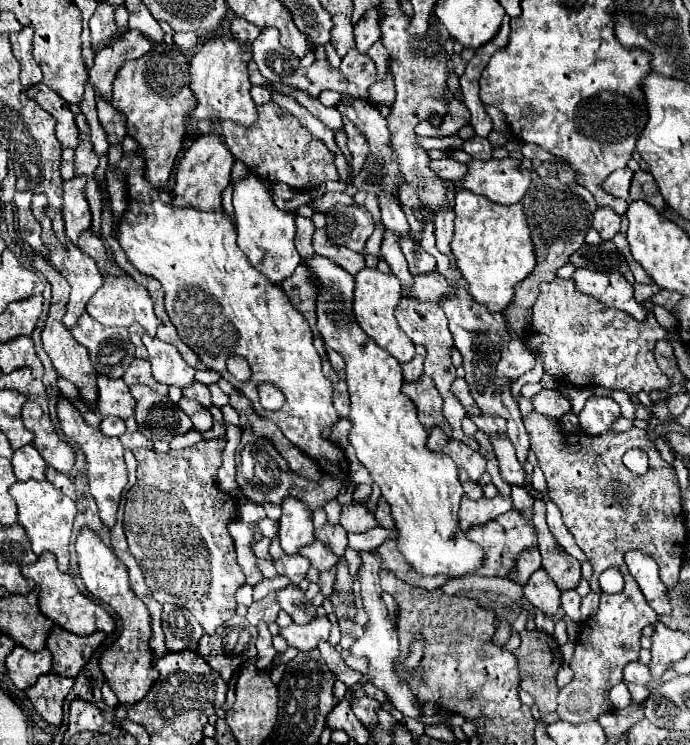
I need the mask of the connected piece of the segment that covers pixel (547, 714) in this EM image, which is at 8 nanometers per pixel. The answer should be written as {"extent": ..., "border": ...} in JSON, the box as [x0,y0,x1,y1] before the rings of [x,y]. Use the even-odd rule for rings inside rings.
{"extent":[513,630,563,724],"border":[[[523,630],[521,632],[521,646],[513,654],[515,654],[519,666],[521,688],[535,698],[539,714],[541,714],[541,720],[545,724],[557,722],[559,720],[559,714],[557,714],[559,686],[555,684],[555,678],[557,678],[557,672],[559,672],[561,662],[563,662],[557,640],[551,634],[541,632],[541,630]]]}

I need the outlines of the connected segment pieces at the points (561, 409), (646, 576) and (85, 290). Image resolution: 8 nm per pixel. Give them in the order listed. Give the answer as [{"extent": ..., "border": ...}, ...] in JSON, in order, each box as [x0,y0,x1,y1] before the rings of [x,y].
[{"extent":[531,388,571,418],"border":[[[543,388],[539,394],[535,394],[531,398],[533,408],[545,416],[553,416],[553,418],[561,418],[563,414],[567,414],[571,410],[571,404],[565,396],[561,396],[557,390],[547,390]]]},{"extent":[625,550,671,616],"border":[[[629,550],[625,554],[625,564],[627,564],[631,576],[637,580],[643,596],[647,598],[647,604],[659,616],[669,614],[671,612],[671,604],[669,604],[669,598],[667,598],[667,588],[659,580],[659,568],[657,568],[655,560],[645,556],[639,550]]]},{"extent":[49,240,103,330],"border":[[[67,240],[67,246],[55,242],[49,248],[49,262],[67,278],[71,284],[71,298],[67,302],[67,314],[63,322],[69,330],[75,328],[77,318],[85,312],[89,298],[101,288],[103,278],[93,258],[85,256],[73,242]]]}]

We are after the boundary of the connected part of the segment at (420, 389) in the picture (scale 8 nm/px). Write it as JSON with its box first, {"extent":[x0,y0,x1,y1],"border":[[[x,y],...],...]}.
{"extent":[403,376,447,430],"border":[[[421,376],[415,382],[403,382],[403,394],[409,396],[413,400],[413,404],[417,406],[417,414],[419,414],[419,422],[431,430],[433,426],[439,426],[443,430],[447,430],[441,406],[441,394],[437,392],[433,380],[429,376]]]}

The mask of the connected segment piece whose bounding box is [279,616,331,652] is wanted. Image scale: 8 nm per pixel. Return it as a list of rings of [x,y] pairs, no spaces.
[[[317,616],[311,624],[299,626],[299,624],[291,624],[287,628],[281,628],[281,636],[289,642],[289,646],[301,650],[301,652],[309,652],[313,648],[317,648],[319,640],[327,640],[329,638],[329,630],[331,630],[331,622],[327,616]]]

